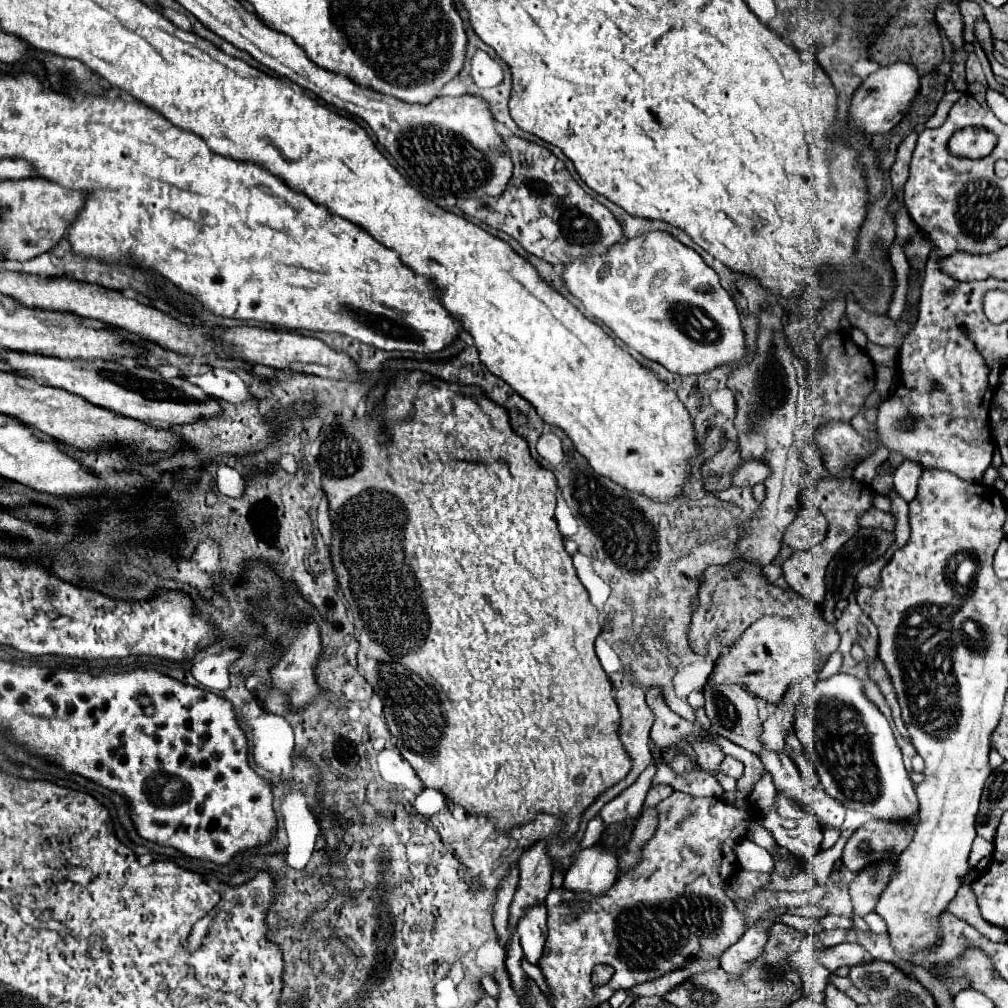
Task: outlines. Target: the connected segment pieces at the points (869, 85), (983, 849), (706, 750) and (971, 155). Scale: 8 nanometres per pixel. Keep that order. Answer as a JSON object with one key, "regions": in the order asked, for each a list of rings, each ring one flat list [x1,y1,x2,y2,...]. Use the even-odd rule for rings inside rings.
{"regions":[[[894,63,888,67,880,67,878,71,870,73,862,85,856,89,850,105,850,121,852,125,862,127,868,135,886,133,896,127,906,113,910,111,916,95,920,89,920,75,910,63]],[[976,837,974,839,974,847,972,847,972,853,970,853,970,865,976,867,980,859,984,857,990,857,992,855,992,843,984,841,982,837]],[[698,741,692,745,696,755,698,755,698,767,710,775,714,775,720,783,726,779,726,775,720,773,720,763,724,761,722,751,718,751,718,747,714,747,714,743,710,741]],[[966,127,950,139,950,151,968,159,982,159,996,147,996,135,986,127]]]}

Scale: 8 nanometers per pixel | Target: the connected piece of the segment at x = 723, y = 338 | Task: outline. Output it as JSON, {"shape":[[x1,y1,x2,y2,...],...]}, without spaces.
{"shape":[[652,231,626,243,618,243,602,257,578,259,560,267,566,287,578,297,588,315,600,319,628,347,664,365,676,375,702,375,728,363,740,363,746,357,744,333,734,301,722,289,718,275,702,257,664,231]]}

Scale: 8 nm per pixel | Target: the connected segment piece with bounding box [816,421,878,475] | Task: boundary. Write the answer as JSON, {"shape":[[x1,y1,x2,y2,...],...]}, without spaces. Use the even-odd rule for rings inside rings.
{"shape":[[826,423,816,433,816,447,822,453,826,469,836,475,850,467,856,457,868,457,878,449,878,443,864,439,848,423]]}

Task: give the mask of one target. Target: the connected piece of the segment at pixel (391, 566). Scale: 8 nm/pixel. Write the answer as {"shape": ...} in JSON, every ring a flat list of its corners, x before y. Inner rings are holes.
{"shape":[[422,371,400,373,398,381,386,395,386,401,380,405,376,419,350,417,350,423,344,427,332,425,326,431,320,449,320,469,322,487,328,493,330,503,334,537,332,561,344,597,352,607,354,625,360,633,358,665,384,703,386,723,402,757,412,765,424,787,444,793,450,803,460,805,468,815,484,815,496,829,520,827,534,821,538,813,550,813,568,821,562,839,568,841,574,837,582,813,606,789,628,775,632,759,618,737,620,711,612,697,612,683,594,651,594,641,602,631,600,613,590,603,588,591,576,575,572,557,564,551,564,537,560,535,554,517,558,489,556,477,532,459,528,443,514,433,506,411,496,403,490,403,478,387,462,387,442,379,430,379,430,375],[382,425,390,435,388,445,378,443]]}

